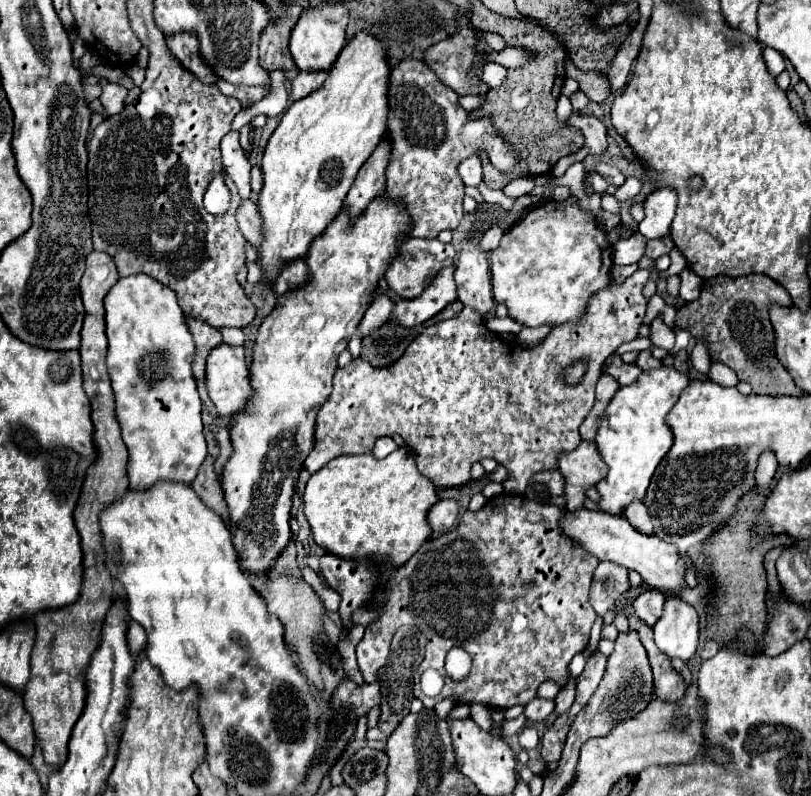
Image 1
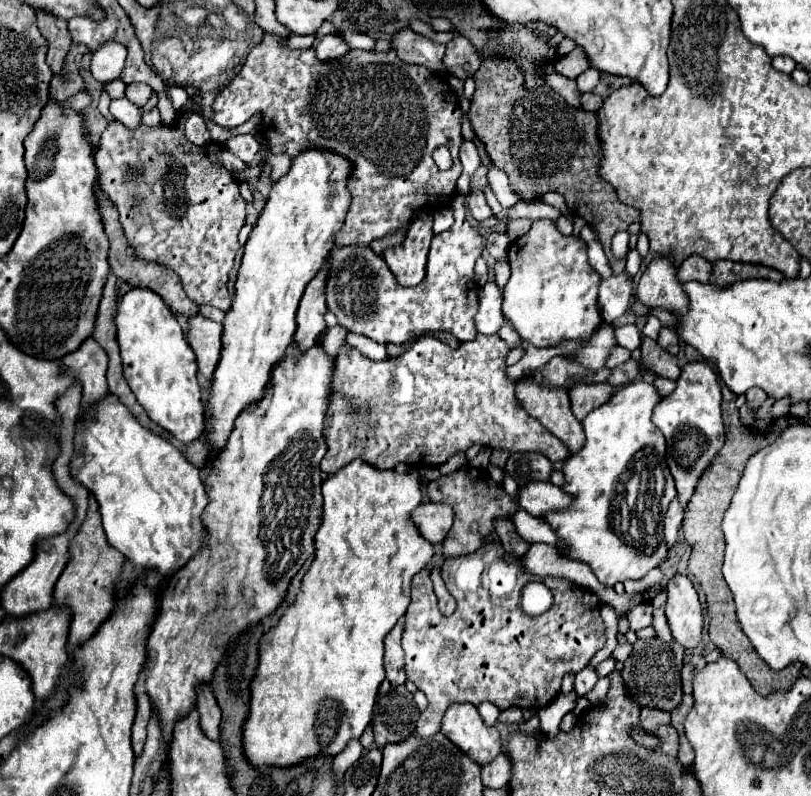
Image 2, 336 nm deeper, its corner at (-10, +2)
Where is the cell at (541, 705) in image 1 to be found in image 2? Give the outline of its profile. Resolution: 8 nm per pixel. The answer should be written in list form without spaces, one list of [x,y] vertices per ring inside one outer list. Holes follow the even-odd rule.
[[[587,665],[583,671],[579,671],[579,673],[575,675],[575,685],[573,685],[573,689],[575,689],[579,695],[585,695],[587,691],[591,691],[591,689],[595,687],[597,681],[599,681],[597,667]]]

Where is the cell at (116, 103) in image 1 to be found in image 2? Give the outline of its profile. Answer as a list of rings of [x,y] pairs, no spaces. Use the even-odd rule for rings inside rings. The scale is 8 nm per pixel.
[[[103,43],[97,51],[91,53],[91,73],[95,79],[107,83],[121,75],[125,67],[127,51],[121,43]]]

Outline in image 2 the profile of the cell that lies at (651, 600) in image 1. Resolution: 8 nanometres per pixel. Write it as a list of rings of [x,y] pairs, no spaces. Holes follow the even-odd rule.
[[[641,603],[631,609],[627,619],[629,619],[629,629],[633,629],[633,631],[649,627],[653,621],[653,607],[649,603]]]

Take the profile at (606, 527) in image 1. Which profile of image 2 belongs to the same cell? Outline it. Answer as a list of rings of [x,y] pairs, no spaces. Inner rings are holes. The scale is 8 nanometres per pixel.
[[[527,483],[519,489],[519,505],[533,517],[545,515],[549,511],[563,509],[571,503],[571,497],[553,483]]]

